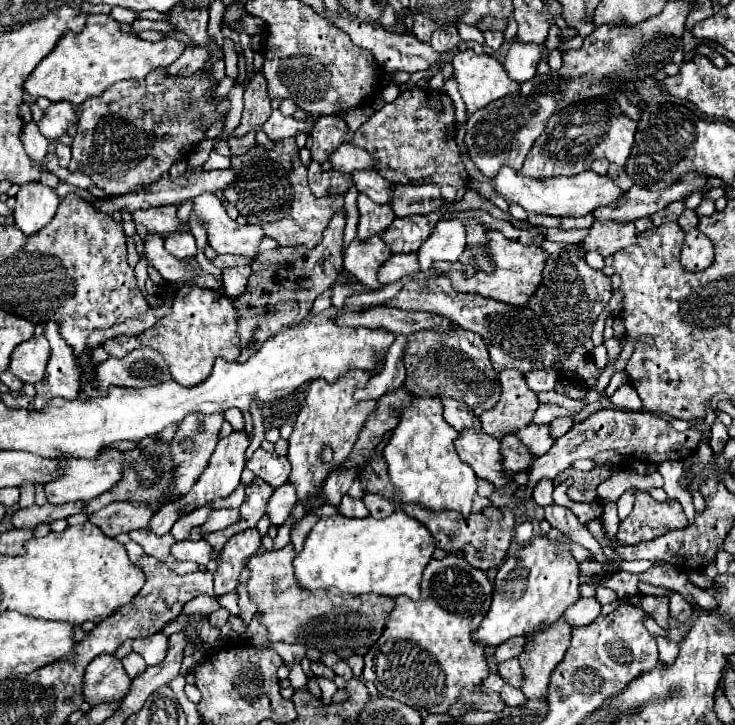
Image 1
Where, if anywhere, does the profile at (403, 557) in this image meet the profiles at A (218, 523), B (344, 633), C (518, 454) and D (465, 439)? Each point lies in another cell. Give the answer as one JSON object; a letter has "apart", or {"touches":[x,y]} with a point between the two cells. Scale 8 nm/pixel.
{"A":"apart","B":{"touches":[332,587]},"C":"apart","D":"apart"}

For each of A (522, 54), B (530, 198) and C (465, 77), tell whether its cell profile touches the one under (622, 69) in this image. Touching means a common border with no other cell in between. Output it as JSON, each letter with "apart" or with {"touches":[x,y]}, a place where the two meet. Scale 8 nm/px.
{"A":{"touches":[529,80]},"B":{"touches":[505,165]},"C":{"touches":[495,100]}}

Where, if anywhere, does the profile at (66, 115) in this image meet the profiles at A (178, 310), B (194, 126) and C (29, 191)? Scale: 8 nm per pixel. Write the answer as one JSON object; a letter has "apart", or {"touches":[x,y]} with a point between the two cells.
{"A":"apart","B":{"touches":[78,114]},"C":"apart"}

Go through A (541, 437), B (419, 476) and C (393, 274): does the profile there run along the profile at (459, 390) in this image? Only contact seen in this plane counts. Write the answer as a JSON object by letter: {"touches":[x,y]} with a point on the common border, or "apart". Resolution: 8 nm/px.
{"A":"apart","B":{"touches":[426,396]},"C":"apart"}

